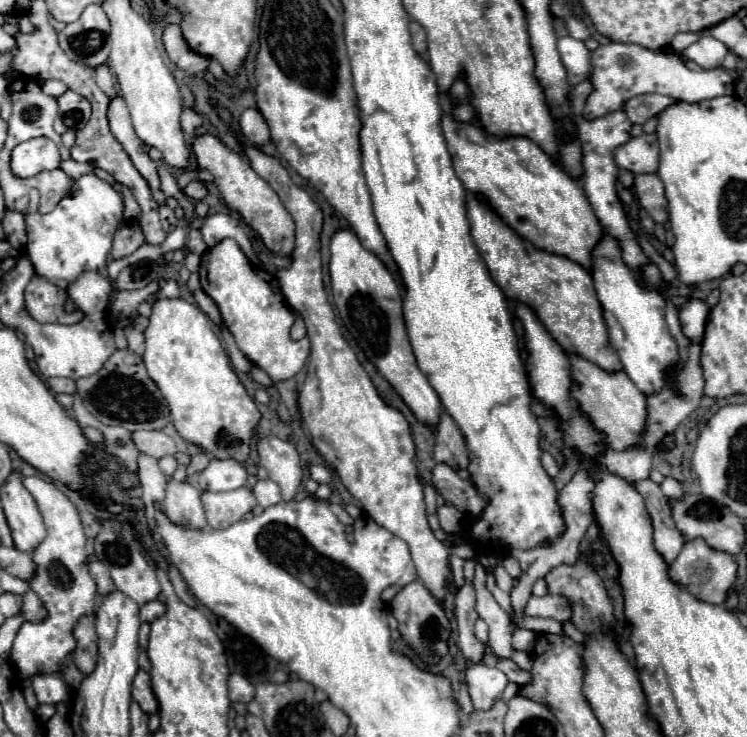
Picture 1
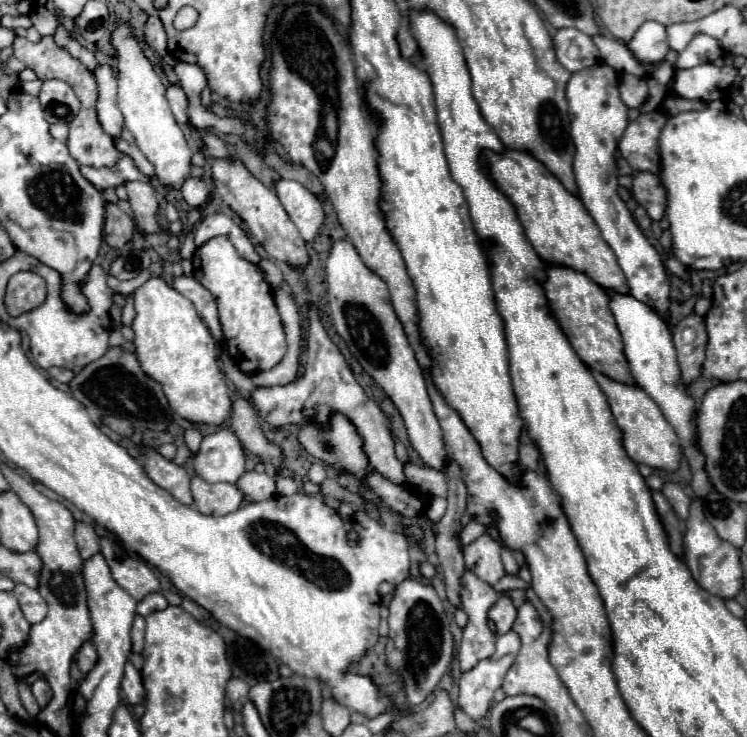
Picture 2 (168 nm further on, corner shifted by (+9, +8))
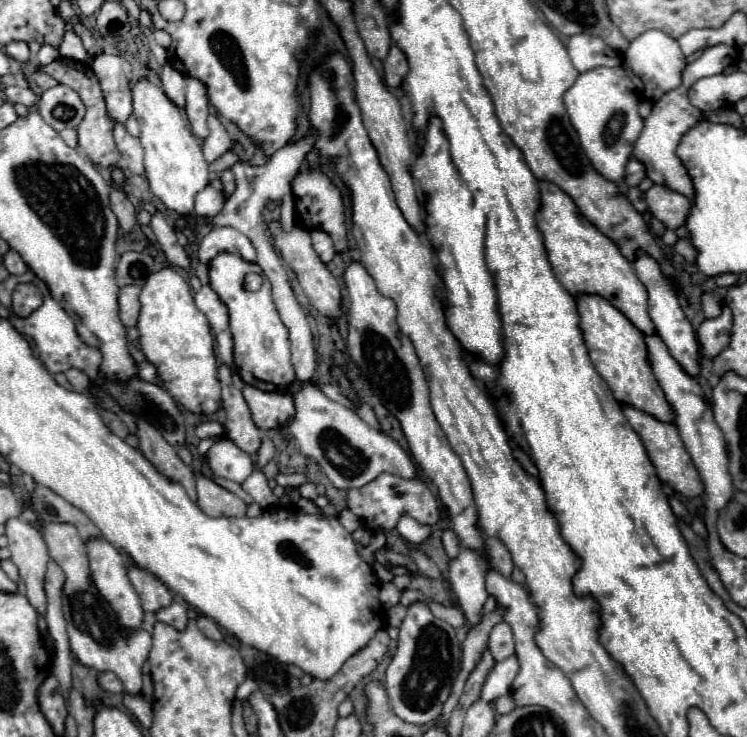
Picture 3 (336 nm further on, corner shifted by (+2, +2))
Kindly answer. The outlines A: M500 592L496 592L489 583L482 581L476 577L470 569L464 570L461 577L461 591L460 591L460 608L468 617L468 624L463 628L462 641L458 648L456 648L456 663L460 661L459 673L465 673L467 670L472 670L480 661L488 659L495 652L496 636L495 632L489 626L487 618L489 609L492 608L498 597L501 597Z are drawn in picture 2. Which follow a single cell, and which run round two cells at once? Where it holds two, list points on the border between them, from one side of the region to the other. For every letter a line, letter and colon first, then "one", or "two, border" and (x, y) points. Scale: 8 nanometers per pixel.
A: one

